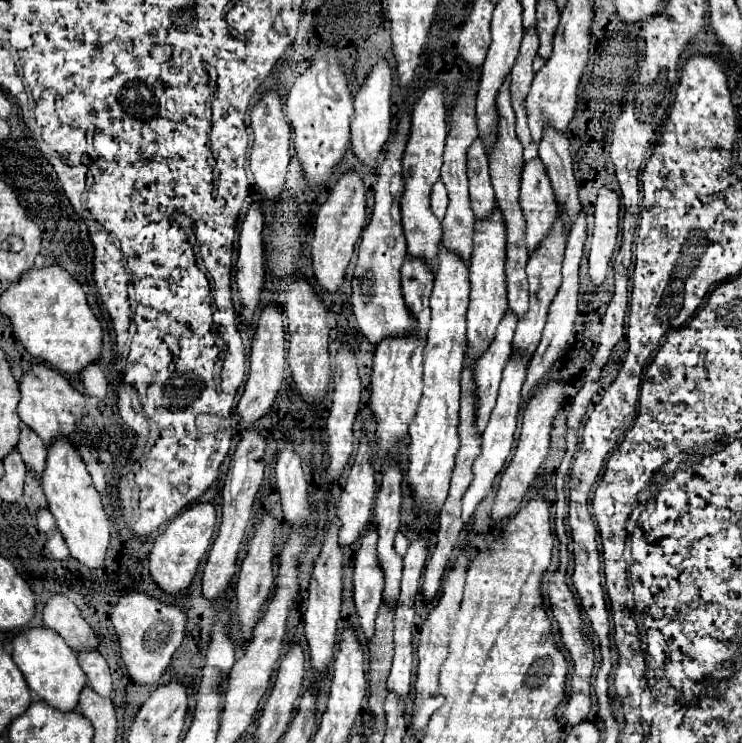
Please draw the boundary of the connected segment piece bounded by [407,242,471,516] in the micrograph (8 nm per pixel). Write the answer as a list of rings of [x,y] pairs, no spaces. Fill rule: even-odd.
[[[439,244],[439,268],[435,274],[435,286],[431,294],[431,330],[425,350],[425,372],[423,372],[423,396],[415,418],[409,426],[409,468],[407,480],[413,488],[415,502],[429,512],[429,516],[439,514],[449,490],[451,470],[455,466],[455,456],[459,450],[459,378],[467,352],[467,326],[465,314],[469,304],[469,266],[459,258],[457,252]]]

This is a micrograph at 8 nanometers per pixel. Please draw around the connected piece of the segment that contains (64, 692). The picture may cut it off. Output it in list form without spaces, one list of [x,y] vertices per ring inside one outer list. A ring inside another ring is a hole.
[[[31,628],[23,632],[13,640],[13,662],[19,666],[27,686],[33,694],[37,694],[39,700],[61,712],[75,710],[79,694],[87,686],[87,676],[77,664],[77,656],[59,634],[53,634],[53,630],[47,628]]]

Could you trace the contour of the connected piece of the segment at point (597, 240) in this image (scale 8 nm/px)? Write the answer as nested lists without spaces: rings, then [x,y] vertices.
[[[599,188],[595,202],[595,228],[589,250],[589,276],[593,284],[601,284],[607,276],[611,256],[617,248],[619,234],[619,196],[615,190]]]

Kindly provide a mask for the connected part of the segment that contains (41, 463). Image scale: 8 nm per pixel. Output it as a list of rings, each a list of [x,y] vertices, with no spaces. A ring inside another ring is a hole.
[[[27,426],[21,430],[17,450],[23,456],[23,462],[27,464],[27,468],[33,470],[35,476],[41,476],[41,472],[45,470],[45,462],[47,462],[47,446]]]

